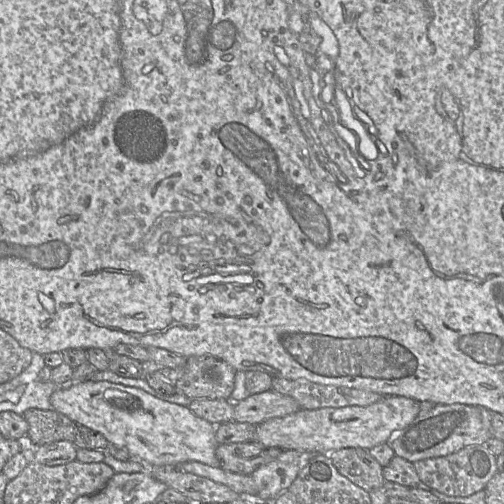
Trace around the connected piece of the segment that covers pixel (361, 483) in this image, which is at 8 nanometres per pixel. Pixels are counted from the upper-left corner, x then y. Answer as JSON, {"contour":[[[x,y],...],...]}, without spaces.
{"contour":[[[342,448],[332,451],[329,456],[343,476],[364,490],[370,492],[383,487],[386,481],[383,466],[373,458],[367,449]]]}

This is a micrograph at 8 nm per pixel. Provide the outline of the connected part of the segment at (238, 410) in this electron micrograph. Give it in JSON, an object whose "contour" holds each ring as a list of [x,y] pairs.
{"contour":[[[273,390],[249,395],[233,402],[233,421],[258,425],[268,419],[284,417],[301,409],[291,397]]]}

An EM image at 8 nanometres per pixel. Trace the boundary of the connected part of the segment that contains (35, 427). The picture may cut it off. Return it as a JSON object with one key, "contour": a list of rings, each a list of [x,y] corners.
{"contour":[[[31,408],[22,415],[28,423],[28,444],[42,446],[57,441],[74,441],[77,424],[62,413],[50,409]]]}

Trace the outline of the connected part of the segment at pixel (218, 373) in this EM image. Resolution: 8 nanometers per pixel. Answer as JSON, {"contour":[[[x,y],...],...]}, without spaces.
{"contour":[[[211,355],[191,356],[182,367],[159,367],[154,373],[191,400],[230,399],[235,374],[235,369],[228,363]]]}

